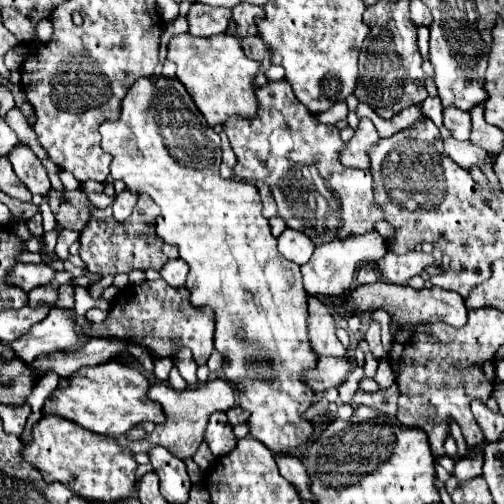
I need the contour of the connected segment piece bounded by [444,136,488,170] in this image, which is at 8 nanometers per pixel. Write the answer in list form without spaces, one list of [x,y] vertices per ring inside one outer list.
[[[452,136],[444,140],[444,154],[450,156],[458,166],[462,166],[466,170],[470,166],[478,166],[480,168],[484,164],[486,156],[488,156],[480,146],[476,146],[472,142],[458,142]]]

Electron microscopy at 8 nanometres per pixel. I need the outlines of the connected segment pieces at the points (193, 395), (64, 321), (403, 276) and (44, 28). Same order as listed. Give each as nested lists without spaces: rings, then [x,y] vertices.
[[[210,380],[204,386],[196,388],[196,390],[174,390],[166,384],[152,384],[148,388],[148,400],[154,400],[162,406],[162,412],[166,416],[166,422],[156,426],[152,434],[144,436],[142,440],[136,440],[130,444],[132,452],[148,452],[154,446],[162,446],[166,450],[170,450],[174,456],[178,456],[180,460],[192,458],[194,452],[198,450],[200,442],[204,440],[204,430],[208,424],[208,418],[212,412],[216,410],[230,410],[236,404],[236,392],[234,388],[224,382],[224,380]]]
[[[52,308],[48,318],[30,328],[22,338],[10,342],[12,352],[24,362],[32,364],[38,354],[70,350],[80,344],[80,332],[70,310]]]
[[[388,250],[374,264],[384,280],[392,284],[406,284],[406,280],[410,280],[414,274],[424,274],[426,266],[430,264],[430,258],[422,256],[420,252],[408,252],[398,256],[392,250]]]
[[[49,18],[41,20],[36,26],[37,40],[48,42],[52,37],[52,21]]]

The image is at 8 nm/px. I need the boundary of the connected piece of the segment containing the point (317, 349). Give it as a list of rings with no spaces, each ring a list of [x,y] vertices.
[[[308,298],[310,306],[310,316],[308,316],[308,338],[310,338],[310,348],[316,356],[334,356],[334,358],[344,358],[346,348],[340,344],[336,338],[336,326],[330,308],[318,300],[318,298]]]

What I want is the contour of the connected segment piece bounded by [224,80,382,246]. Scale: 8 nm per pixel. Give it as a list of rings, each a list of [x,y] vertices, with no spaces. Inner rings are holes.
[[[286,80],[268,82],[254,94],[258,98],[256,116],[232,116],[224,124],[238,156],[232,168],[234,176],[248,182],[266,182],[276,198],[278,214],[292,230],[306,232],[316,246],[336,236],[346,238],[372,230],[372,224],[382,220],[382,210],[372,200],[372,176],[370,170],[354,170],[338,162],[344,144],[340,130],[318,122],[304,104],[298,104]]]

